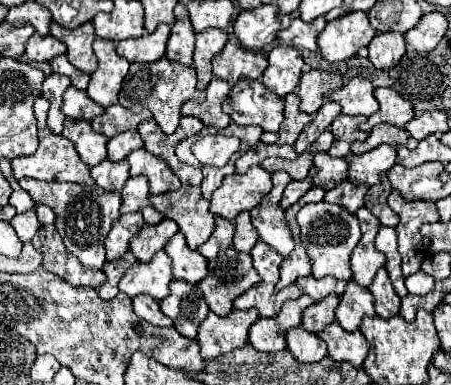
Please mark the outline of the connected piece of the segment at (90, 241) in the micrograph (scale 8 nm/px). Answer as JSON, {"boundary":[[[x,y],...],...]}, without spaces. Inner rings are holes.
{"boundary":[[[33,178],[19,180],[19,184],[25,192],[29,192],[29,196],[37,204],[45,204],[53,208],[57,216],[55,228],[61,234],[67,250],[73,256],[77,256],[85,268],[103,268],[105,264],[105,244],[103,242],[111,230],[111,224],[119,218],[121,194],[107,192],[99,188],[97,184],[85,186],[85,184],[69,184],[69,182],[39,182]]]}

